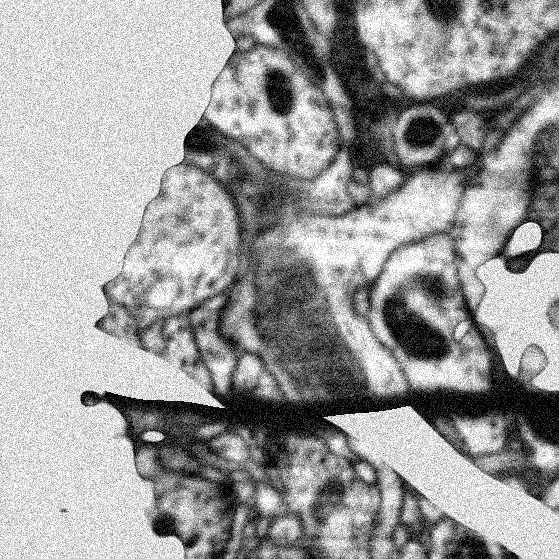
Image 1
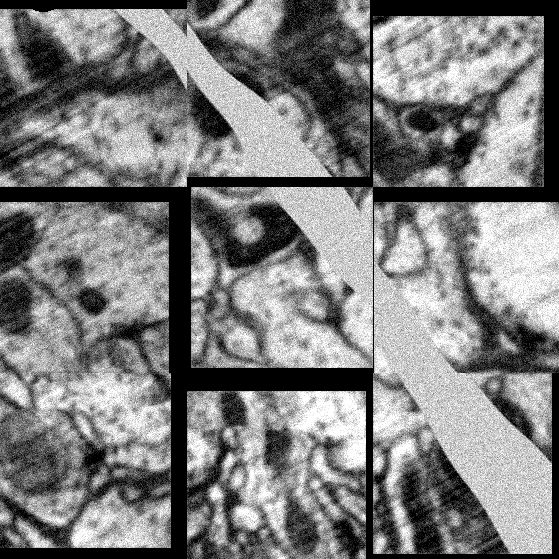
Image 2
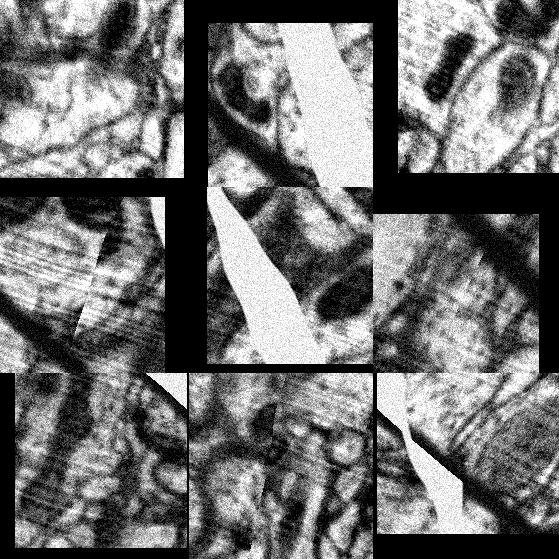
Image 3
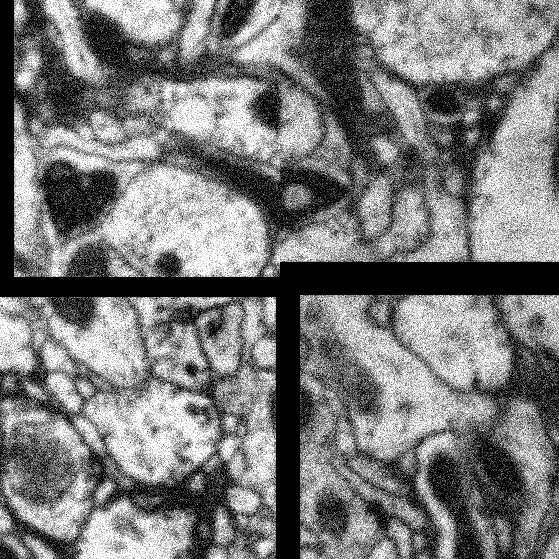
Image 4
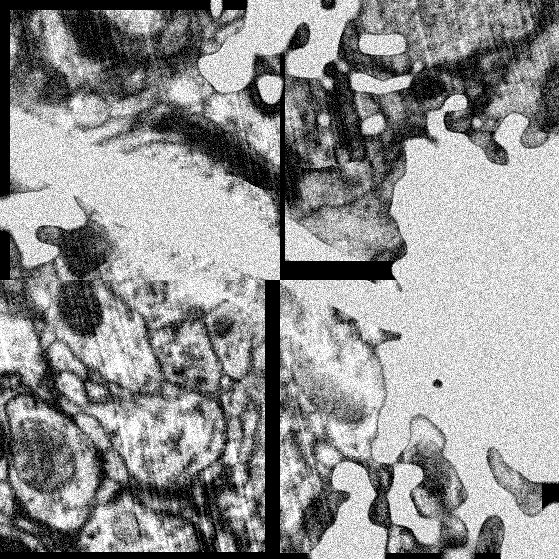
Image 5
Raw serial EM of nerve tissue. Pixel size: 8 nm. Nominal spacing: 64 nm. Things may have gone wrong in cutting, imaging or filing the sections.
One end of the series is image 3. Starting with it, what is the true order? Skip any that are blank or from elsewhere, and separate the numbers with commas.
3, 2, 4, 5, 1

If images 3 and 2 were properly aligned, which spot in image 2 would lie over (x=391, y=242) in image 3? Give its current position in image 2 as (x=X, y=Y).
(x=504, y=246)

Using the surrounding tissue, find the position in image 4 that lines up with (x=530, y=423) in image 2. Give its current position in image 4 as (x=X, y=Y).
(x=511, y=465)

